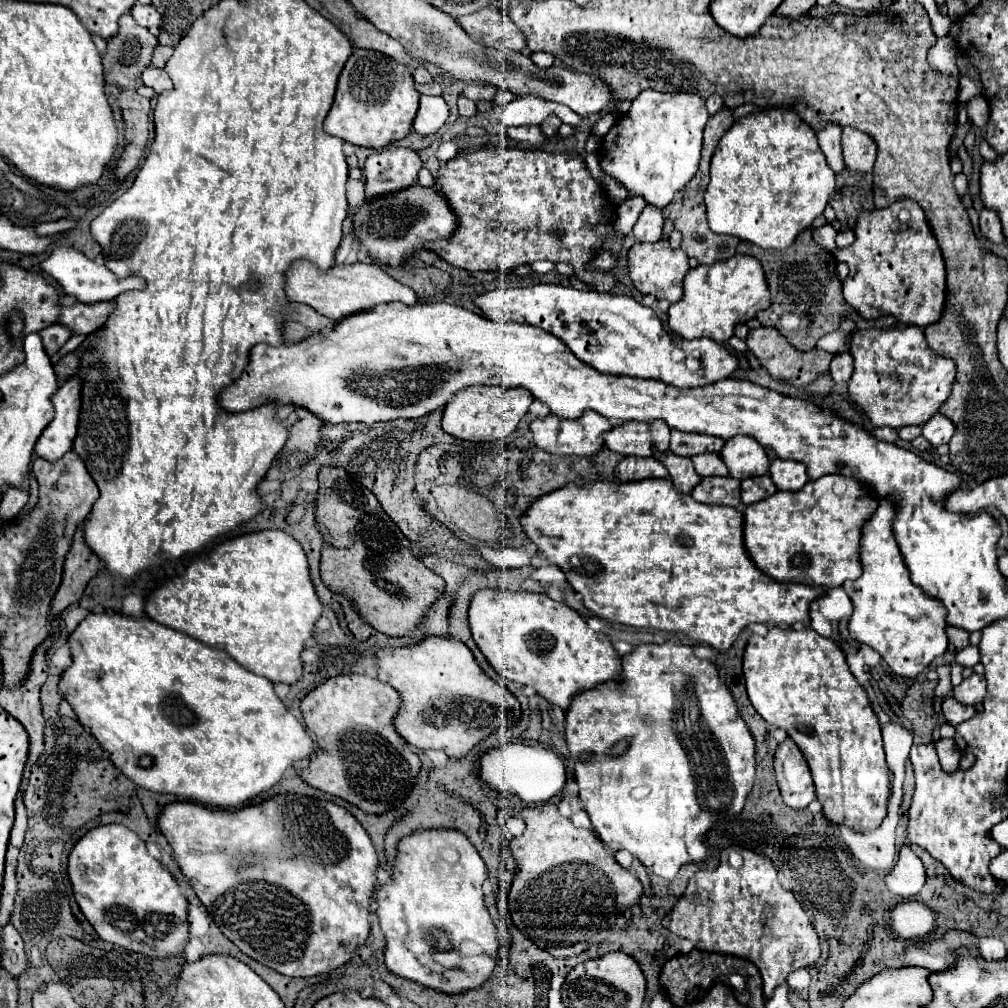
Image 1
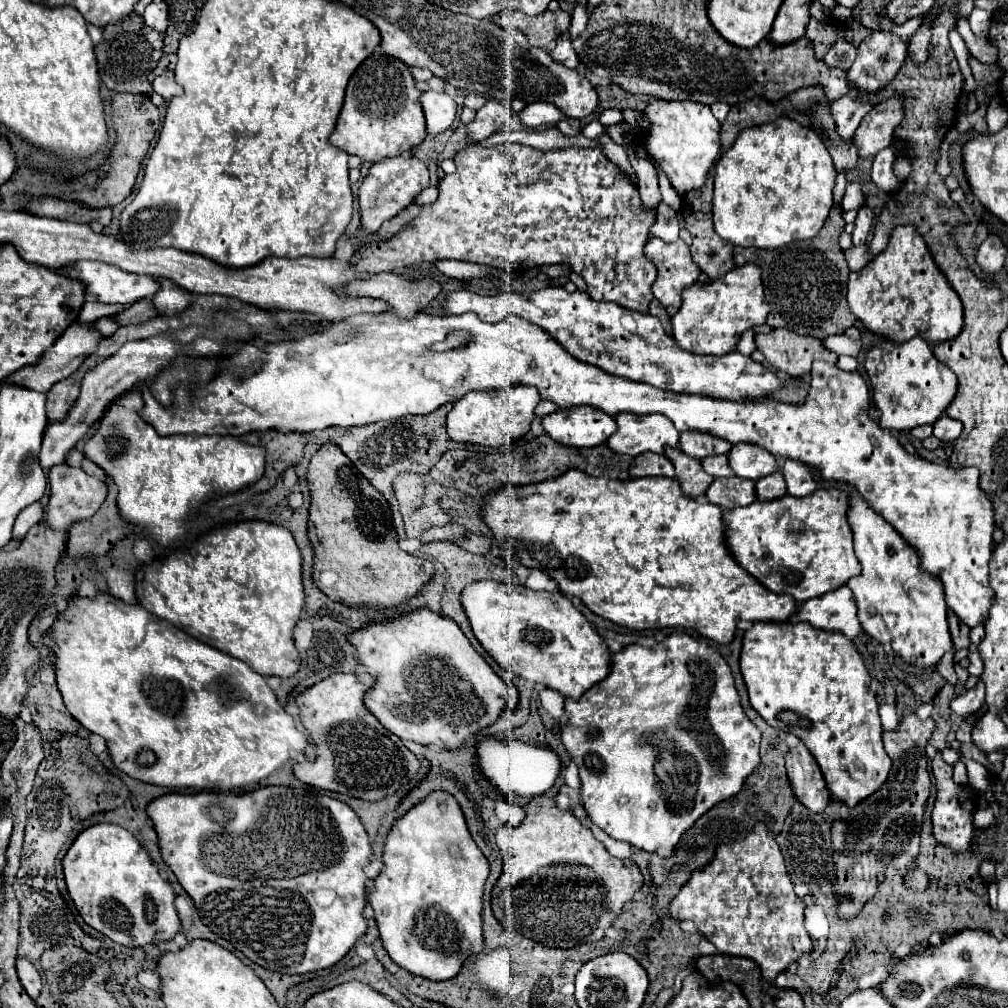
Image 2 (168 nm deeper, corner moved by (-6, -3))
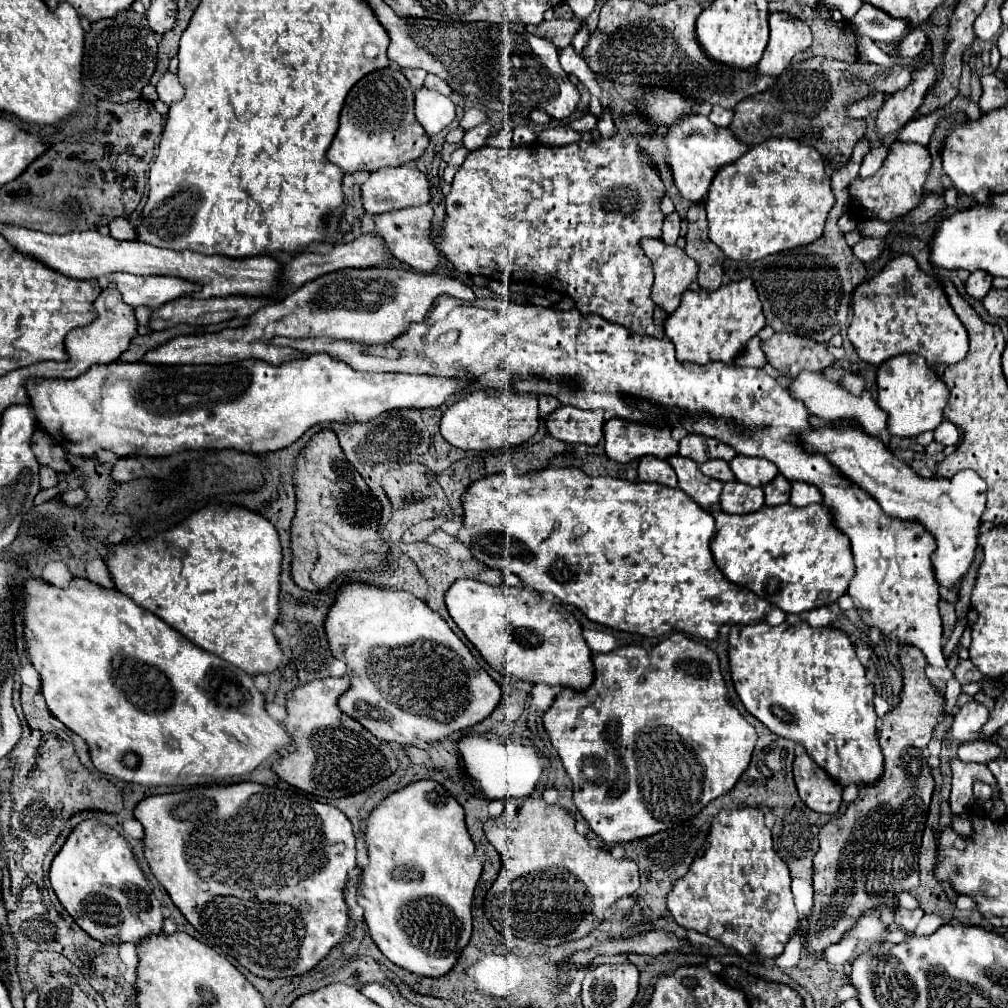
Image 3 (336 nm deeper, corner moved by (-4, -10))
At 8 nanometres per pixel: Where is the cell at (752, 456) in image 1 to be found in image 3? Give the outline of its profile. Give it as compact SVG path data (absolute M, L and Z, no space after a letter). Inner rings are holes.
M740 454L730 462L730 468L736 474L736 480L748 486L766 486L778 474L778 468L772 462L764 458L750 458Z

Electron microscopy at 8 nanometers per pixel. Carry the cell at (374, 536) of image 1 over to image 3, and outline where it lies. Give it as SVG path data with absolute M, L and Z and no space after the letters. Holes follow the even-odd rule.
M332 430L316 432L296 458L292 472L296 488L296 514L290 528L292 580L302 590L326 590L334 578L352 570L384 568L388 546L378 534L380 502L362 476L346 462Z

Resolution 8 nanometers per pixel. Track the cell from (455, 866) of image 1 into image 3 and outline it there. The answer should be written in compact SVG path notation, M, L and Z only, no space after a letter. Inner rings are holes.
M416 780L406 784L404 788L388 794L368 816L366 820L366 834L364 834L364 842L368 848L368 866L362 868L362 876L360 876L360 884L356 890L356 900L364 910L364 920L368 926L368 932L372 936L372 940L376 942L376 946L380 948L380 952L394 962L396 966L406 968L408 972L420 974L420 976L442 976L448 970L452 970L452 964L456 964L458 954L464 950L464 946L470 942L470 934L472 934L472 896L474 896L474 886L482 874L482 862L476 856L476 846L466 830L466 822L464 822L464 810L462 806L456 802L456 798L436 780Z

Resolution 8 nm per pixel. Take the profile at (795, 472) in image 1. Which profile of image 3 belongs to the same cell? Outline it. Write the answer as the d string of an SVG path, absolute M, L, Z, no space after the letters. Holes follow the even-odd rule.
M792 482L792 494L790 502L794 506L804 506L804 504L822 504L822 494L816 486L804 484L804 482Z

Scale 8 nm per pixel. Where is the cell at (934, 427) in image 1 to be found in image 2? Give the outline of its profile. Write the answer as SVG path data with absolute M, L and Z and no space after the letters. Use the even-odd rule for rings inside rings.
M942 415L942 417L934 423L934 433L932 433L932 435L934 435L936 439L940 439L940 441L950 443L950 441L956 441L956 439L960 437L960 433L962 433L962 423L950 419L948 415Z

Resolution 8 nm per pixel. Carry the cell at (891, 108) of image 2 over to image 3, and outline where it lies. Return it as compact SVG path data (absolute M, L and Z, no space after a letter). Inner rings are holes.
M926 64L924 68L912 72L912 82L884 100L876 120L880 136L898 132L902 126L906 126L916 116L926 92L932 88L934 82L936 82L934 64Z

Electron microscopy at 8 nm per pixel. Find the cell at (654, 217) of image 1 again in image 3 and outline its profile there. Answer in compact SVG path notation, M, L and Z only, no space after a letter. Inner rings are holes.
M678 212L666 216L664 228L662 228L662 240L664 240L666 244L676 244L676 238L678 238L678 234L680 234L680 222L682 222L682 218L680 218Z

